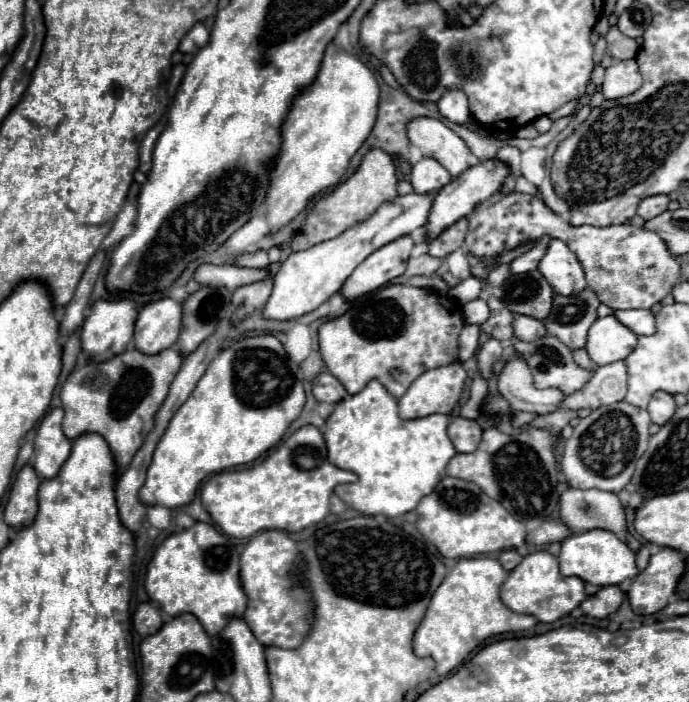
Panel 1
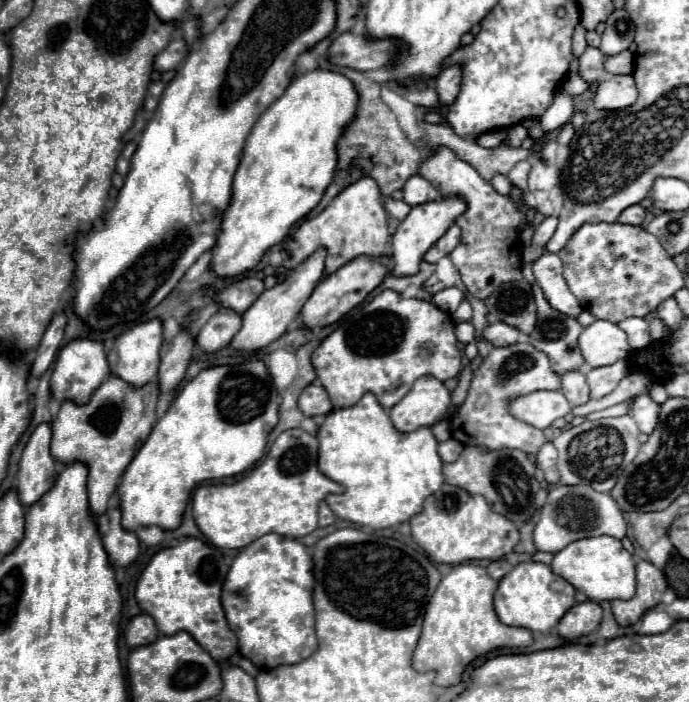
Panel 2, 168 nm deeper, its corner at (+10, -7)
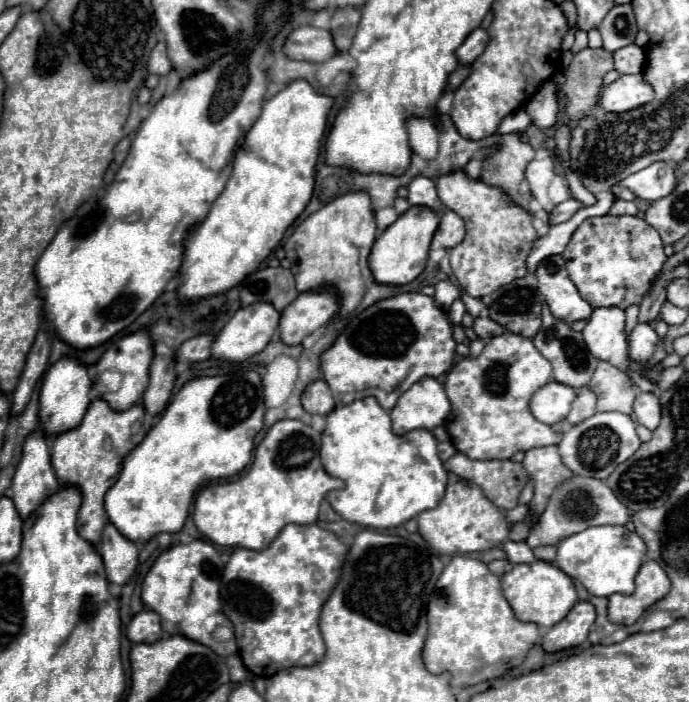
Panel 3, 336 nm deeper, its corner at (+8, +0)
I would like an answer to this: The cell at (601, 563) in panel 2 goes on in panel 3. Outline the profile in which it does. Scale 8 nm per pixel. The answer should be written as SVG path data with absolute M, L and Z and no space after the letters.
M593 526L593 528L587 528L583 532L573 534L573 536L565 538L563 542L559 542L555 564L565 574L569 574L573 580L579 580L591 596L611 596L615 592L631 594L635 590L635 584L633 584L635 574L645 560L645 550L647 550L645 542L635 532L629 532L625 526Z

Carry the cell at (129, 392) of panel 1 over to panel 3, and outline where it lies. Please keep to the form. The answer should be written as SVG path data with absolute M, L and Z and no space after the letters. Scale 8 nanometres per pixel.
M95 398L87 408L81 424L57 434L51 442L51 464L55 474L59 474L61 482L71 482L81 488L83 504L77 518L77 530L91 544L99 542L107 522L105 494L117 482L123 458L145 438L143 418L143 404L135 404L127 410L113 410L103 398Z

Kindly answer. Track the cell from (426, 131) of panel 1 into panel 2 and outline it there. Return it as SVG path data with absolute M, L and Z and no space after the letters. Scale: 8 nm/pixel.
M441 147L433 157L423 161L419 175L425 177L443 199L459 197L465 201L467 209L461 217L457 217L457 225L461 227L461 243L449 255L453 263L459 267L461 281L467 291L477 299L487 299L499 285L509 281L521 281L521 237L519 225L525 219L521 205L513 197L499 195L481 175L465 161L457 159L451 149Z

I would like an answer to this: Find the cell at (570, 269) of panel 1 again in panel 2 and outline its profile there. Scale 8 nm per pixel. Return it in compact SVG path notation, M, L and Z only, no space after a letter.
M543 253L533 265L533 275L535 275L537 285L543 289L545 299L549 301L553 309L569 317L577 317L583 311L577 297L569 291L563 279L563 263L559 255Z

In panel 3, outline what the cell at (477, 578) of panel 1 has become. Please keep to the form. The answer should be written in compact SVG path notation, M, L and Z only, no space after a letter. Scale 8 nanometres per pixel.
M453 556L445 566L427 606L427 622L425 668L433 674L449 672L451 686L471 686L519 666L541 634L537 624L515 618L503 598L499 578L489 572L487 564L469 556Z

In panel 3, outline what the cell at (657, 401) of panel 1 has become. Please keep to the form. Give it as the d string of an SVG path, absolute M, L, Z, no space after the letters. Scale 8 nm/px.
M641 392L635 398L635 406L633 406L633 418L643 424L649 430L655 430L659 426L661 420L661 406L659 406L659 398L651 392Z

